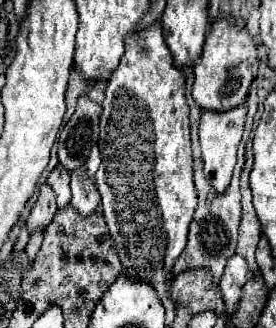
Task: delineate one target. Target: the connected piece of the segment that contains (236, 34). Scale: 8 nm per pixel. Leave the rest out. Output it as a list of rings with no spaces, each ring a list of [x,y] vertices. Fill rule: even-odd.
[[[216,18],[210,24],[202,54],[198,58],[198,64],[194,66],[192,96],[196,104],[204,110],[224,112],[246,102],[248,88],[254,80],[252,74],[254,62],[258,62],[258,42],[254,42],[246,24],[234,18]]]

